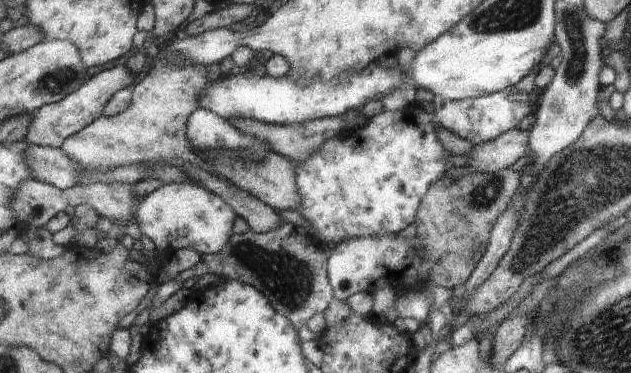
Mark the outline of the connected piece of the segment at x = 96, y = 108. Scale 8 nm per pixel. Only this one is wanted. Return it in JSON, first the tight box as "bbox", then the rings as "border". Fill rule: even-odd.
{"bbox":[26,66,136,148],"border":[[[126,66],[104,70],[90,78],[82,89],[69,94],[64,100],[46,105],[34,114],[26,142],[32,145],[63,148],[67,138],[78,134],[103,114],[109,100],[123,88],[135,84],[136,73],[128,71]]]}

